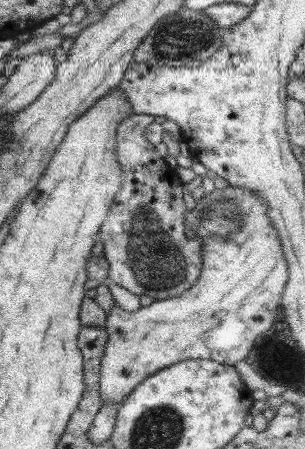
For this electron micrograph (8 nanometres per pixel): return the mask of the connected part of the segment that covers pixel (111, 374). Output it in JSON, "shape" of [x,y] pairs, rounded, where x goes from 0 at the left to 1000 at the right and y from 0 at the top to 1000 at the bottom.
{"shape":[[[770,419],[702,421],[679,428],[620,472],[620,501],[633,528],[659,532],[662,610],[616,648],[469,682],[446,693],[416,693],[377,675],[351,697],[348,726],[357,757],[334,800],[325,875],[334,906],[400,900],[482,840],[541,820],[613,802],[698,802],[715,811],[770,813],[820,791],[836,757],[885,737],[921,655],[948,630],[948,584],[915,535],[911,510],[875,481],[875,454],[816,423]]]}

